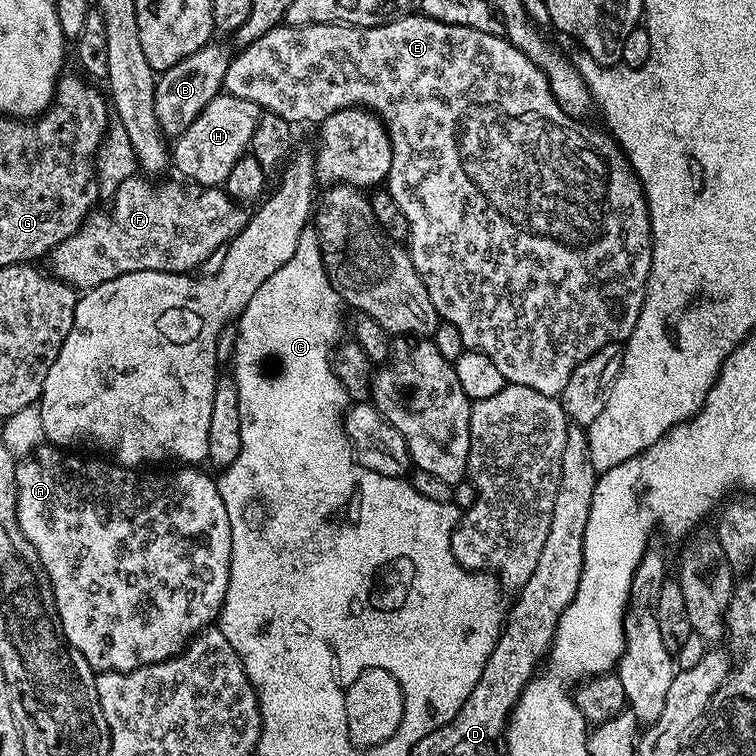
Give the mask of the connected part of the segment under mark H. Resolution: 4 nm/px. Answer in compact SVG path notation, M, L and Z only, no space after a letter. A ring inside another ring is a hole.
M227 94L216 96L210 106L206 106L206 110L202 110L202 114L198 114L190 126L186 126L184 133L175 137L170 148L170 160L174 168L184 175L181 177L185 181L193 184L223 185L235 163L249 151L261 111L257 104L246 98Z

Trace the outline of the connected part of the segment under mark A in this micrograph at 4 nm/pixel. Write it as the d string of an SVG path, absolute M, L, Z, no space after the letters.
M47 442L41 443L35 452L23 457L16 465L16 513L22 534L34 546L42 566L52 583L56 609L60 612L60 625L64 637L86 658L86 662L97 673L129 672L147 664L157 664L171 656L178 656L187 648L192 637L203 632L219 617L230 582L230 518L222 502L219 483L196 466L176 466L173 472L144 470L138 475L137 469L126 468L115 462L104 460L83 460L80 456L64 457L59 447Z

